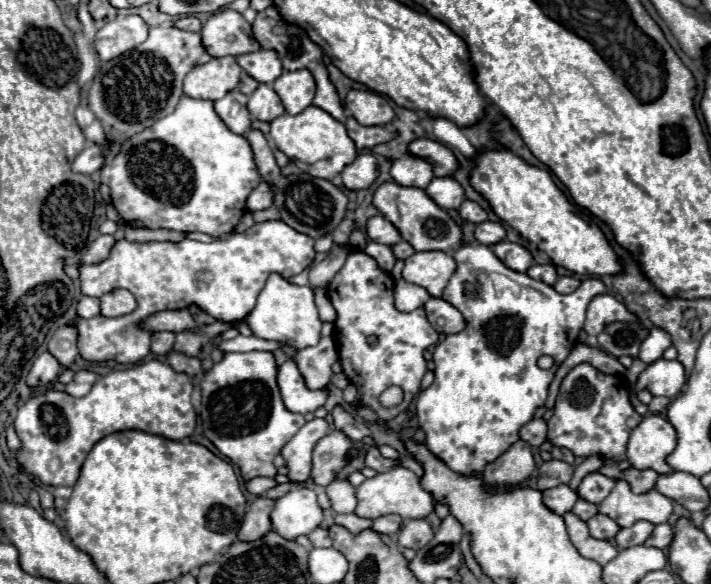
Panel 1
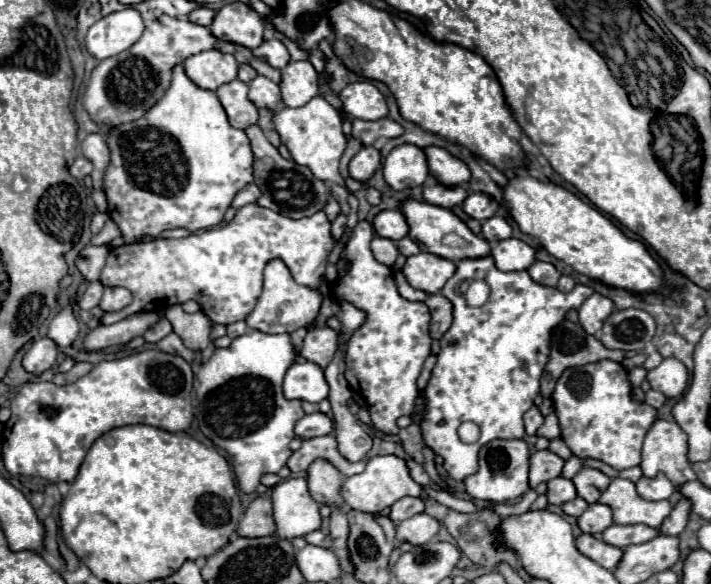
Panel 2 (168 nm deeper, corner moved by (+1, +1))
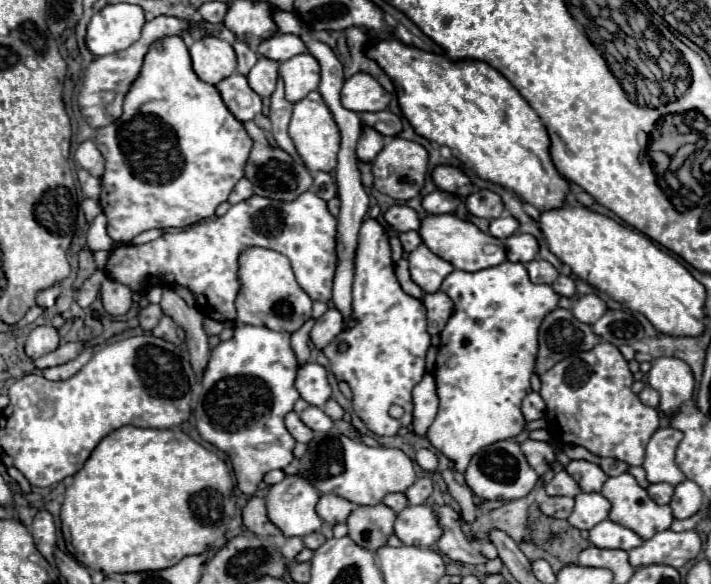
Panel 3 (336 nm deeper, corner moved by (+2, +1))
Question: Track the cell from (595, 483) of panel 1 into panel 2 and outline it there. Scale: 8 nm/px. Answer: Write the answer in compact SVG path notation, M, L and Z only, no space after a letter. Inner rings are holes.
M583 467L583 471L579 471L579 475L575 475L573 483L577 487L579 497L583 497L587 503L597 503L601 493L609 487L611 479L597 469Z

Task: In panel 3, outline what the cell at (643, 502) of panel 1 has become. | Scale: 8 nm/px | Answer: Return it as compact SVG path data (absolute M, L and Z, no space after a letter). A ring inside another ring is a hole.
M622 473L622 475L616 475L616 477L608 477L608 481L602 485L602 491L600 493L612 503L610 519L614 523L618 523L618 525L624 525L624 527L632 529L644 541L650 539L658 531L670 529L670 525L674 521L674 515L672 515L670 505L658 505L658 503L654 503L648 497L646 489L642 489L630 473Z

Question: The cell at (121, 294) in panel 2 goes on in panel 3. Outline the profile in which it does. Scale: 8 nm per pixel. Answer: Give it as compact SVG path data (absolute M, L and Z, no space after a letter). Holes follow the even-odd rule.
M108 277L102 283L102 303L104 303L104 309L108 315L112 315L112 317L126 315L132 307L132 291L130 291L130 287Z

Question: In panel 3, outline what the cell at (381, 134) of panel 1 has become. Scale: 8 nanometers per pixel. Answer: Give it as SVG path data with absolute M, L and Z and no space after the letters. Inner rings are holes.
M390 109L376 111L376 113L364 113L362 123L368 127L374 127L384 137L398 137L402 131L402 121L398 115L394 115Z

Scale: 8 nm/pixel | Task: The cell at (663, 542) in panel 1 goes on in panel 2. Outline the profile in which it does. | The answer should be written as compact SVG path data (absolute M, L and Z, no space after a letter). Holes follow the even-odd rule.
M681 499L681 501L673 507L671 515L661 523L659 533L661 533L661 535L671 535L671 537L679 535L679 533L685 529L685 525L687 525L687 515L689 515L689 511L691 511L689 501L687 501L687 499Z

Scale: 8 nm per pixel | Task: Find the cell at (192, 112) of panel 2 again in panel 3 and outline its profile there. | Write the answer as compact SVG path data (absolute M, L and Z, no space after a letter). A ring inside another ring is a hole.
M170 35L150 45L140 73L124 97L122 117L98 129L96 145L106 159L100 205L108 217L108 235L128 243L148 229L188 227L198 219L212 217L216 207L228 199L234 183L244 177L252 139L244 125L230 115L218 89L198 79L184 39Z

